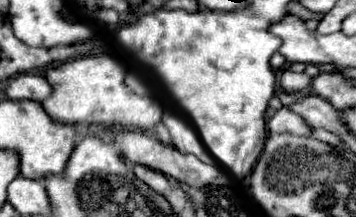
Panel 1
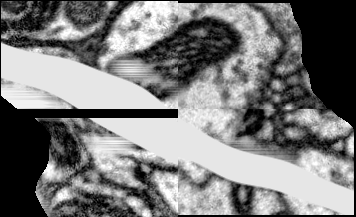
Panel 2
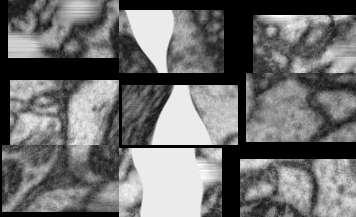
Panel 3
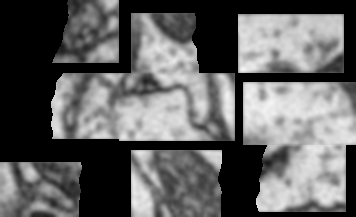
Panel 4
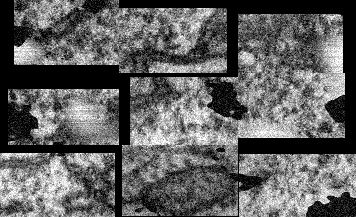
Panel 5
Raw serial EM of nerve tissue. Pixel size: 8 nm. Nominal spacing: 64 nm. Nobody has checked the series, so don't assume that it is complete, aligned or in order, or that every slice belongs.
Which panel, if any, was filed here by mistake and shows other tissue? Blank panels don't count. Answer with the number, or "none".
5

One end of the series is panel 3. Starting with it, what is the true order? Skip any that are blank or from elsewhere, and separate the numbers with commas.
3, 2, 1, 4

